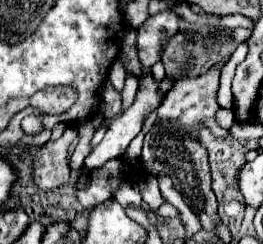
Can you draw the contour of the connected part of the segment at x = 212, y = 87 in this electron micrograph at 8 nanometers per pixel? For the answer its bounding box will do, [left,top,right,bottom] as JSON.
[158,60,230,138]

